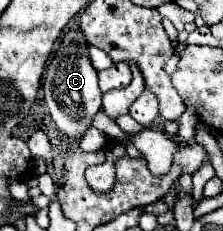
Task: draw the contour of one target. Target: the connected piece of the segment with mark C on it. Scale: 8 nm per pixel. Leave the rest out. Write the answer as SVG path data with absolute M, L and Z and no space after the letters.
M75 27L75 29L67 29L67 31L63 33L61 43L59 43L59 47L57 47L51 63L47 65L47 73L45 73L45 77L43 77L45 103L47 103L49 111L51 111L53 121L57 123L57 127L59 127L59 131L61 131L63 135L75 137L75 139L79 139L79 137L85 135L85 131L91 127L93 115L101 109L101 89L99 89L99 85L97 85L97 71L95 71L95 67L91 65L87 47L89 47L89 43L87 43L85 35L81 35L81 31L77 31L77 27Z

